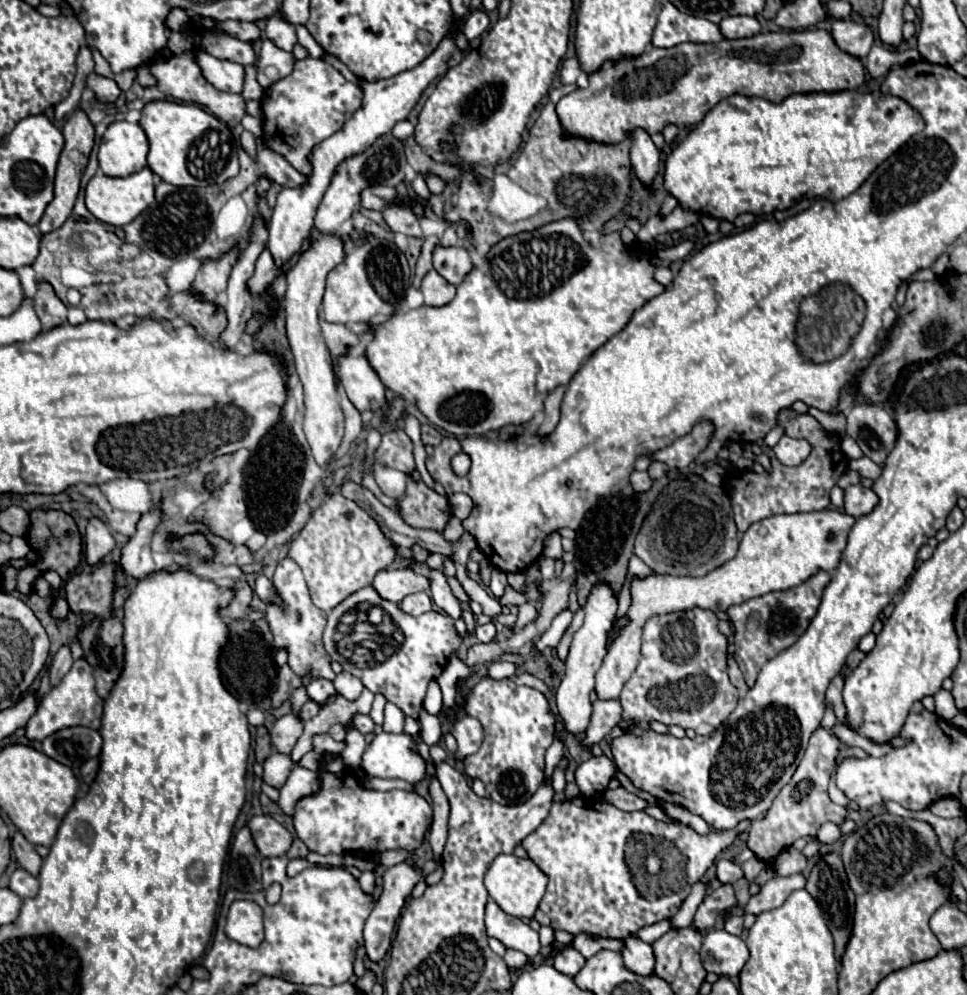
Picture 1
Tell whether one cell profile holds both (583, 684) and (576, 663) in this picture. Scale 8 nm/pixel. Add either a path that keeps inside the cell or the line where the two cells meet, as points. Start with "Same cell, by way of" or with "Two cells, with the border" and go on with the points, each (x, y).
Same cell, by way of (581, 674)

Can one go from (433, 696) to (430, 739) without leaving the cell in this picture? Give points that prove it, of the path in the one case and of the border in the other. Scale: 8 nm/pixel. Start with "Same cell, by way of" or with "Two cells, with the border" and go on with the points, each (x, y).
Two cells, with the border (422, 706), (428, 713), (437, 716)

